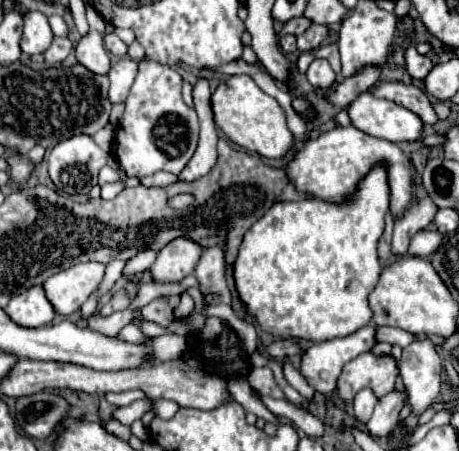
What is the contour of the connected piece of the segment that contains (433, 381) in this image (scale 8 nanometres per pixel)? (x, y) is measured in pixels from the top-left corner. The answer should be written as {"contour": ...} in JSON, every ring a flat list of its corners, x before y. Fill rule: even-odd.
{"contour":[[416,340,402,350,400,376,406,386,408,406,412,414,420,416,436,402,442,386,442,364,436,346,428,340]]}

